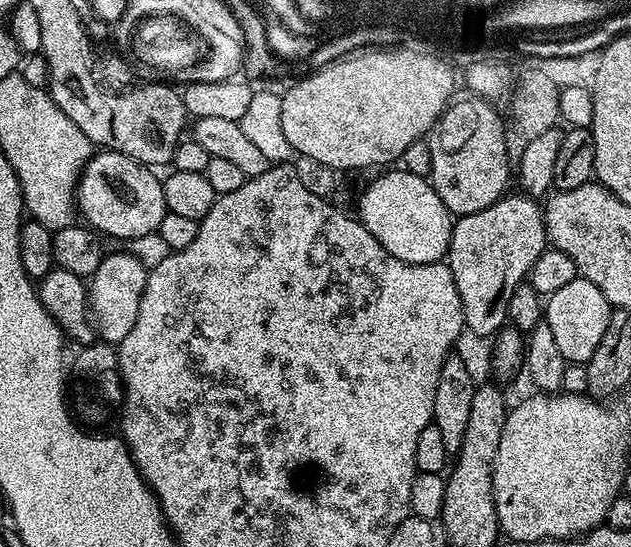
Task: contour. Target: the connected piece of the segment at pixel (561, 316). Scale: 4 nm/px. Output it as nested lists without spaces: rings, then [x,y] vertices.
[[[578,278],[554,295],[548,296],[543,303],[543,323],[551,327],[555,344],[565,358],[566,363],[588,363],[591,353],[595,353],[599,341],[603,341],[603,333],[607,333],[607,321],[611,308],[607,297],[599,293],[591,281]]]

